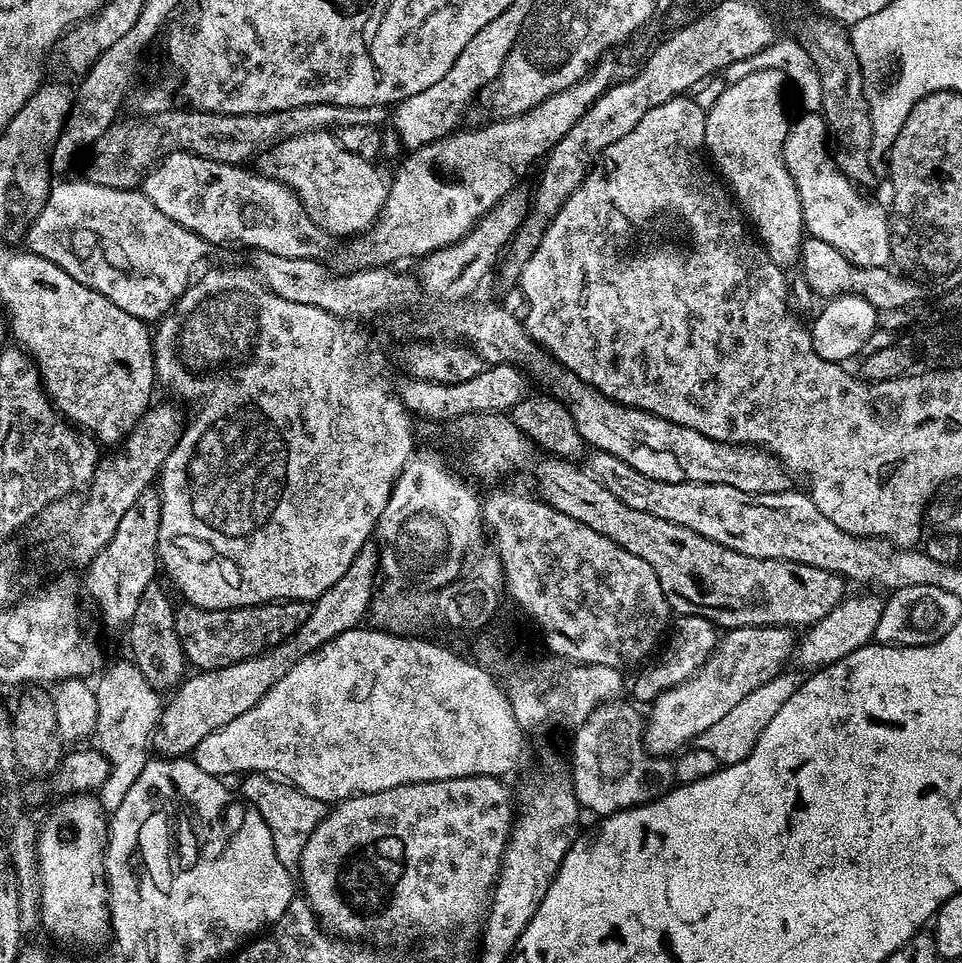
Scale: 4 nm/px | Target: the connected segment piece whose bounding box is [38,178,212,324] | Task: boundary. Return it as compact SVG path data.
M84 178L57 181L53 183L38 212L48 212L48 208L52 208L52 200L64 200L64 212L68 212L68 220L76 220L76 224L68 224L71 232L66 232L65 236L84 232L112 242L124 257L136 259L136 267L132 272L126 272L94 256L83 262L76 253L74 238L64 240L64 244L56 244L56 248L64 248L64 256L44 256L46 260L54 262L80 284L109 298L110 302L126 313L147 324L158 322L167 315L190 286L192 269L200 256L212 250L207 240L167 217L143 191L137 189L112 189Z

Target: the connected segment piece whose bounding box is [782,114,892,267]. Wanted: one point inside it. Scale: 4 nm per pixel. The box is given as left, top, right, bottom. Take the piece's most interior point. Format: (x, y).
(833, 212)

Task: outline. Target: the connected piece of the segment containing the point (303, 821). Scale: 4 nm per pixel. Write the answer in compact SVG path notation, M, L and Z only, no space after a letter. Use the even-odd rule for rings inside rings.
M248 774L243 777L243 799L262 814L270 834L274 838L274 850L278 854L278 862L286 866L286 870L295 873L300 867L302 850L306 846L306 840L318 826L326 811L325 801L318 798L310 798L302 790L298 790L292 784L281 782L268 774Z

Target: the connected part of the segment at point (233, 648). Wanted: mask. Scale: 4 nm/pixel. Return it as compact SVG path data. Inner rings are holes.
M277 600L254 608L226 610L204 610L184 602L175 609L178 638L187 663L193 669L209 672L222 666L234 666L234 662L253 660L268 649L277 648L306 622L311 609L307 600Z

